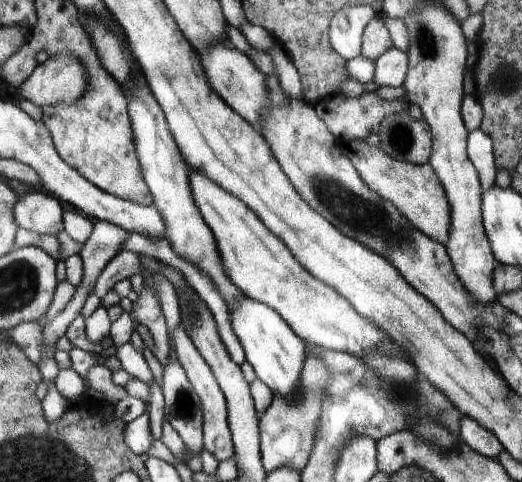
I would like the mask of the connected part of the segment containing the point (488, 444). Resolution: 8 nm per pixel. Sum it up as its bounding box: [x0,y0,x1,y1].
[460,416,504,460]

